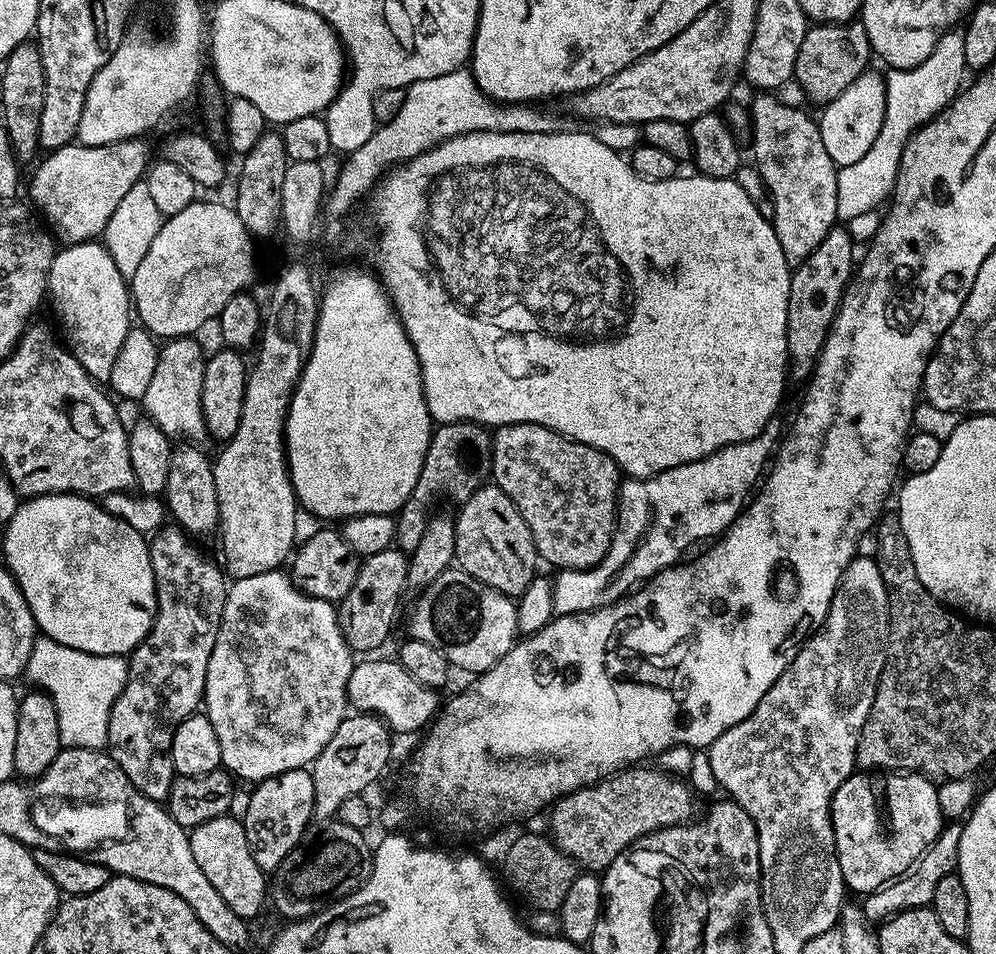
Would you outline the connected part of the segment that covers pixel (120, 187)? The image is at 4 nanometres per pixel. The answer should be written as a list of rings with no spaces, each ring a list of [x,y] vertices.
[[[137,138],[89,148],[82,143],[73,142],[51,149],[45,155],[48,157],[35,165],[37,168],[32,172],[32,181],[29,184],[27,181],[26,192],[28,188],[32,195],[31,203],[51,225],[55,235],[64,239],[65,245],[84,244],[88,240],[96,240],[103,233],[104,227],[110,222],[110,214],[118,210],[118,202],[126,198],[130,186],[141,183],[149,167],[146,141],[147,139]]]

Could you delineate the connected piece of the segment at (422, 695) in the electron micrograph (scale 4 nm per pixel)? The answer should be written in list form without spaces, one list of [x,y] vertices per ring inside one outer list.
[[[364,658],[361,662],[353,663],[352,673],[350,674],[350,682],[348,683],[348,702],[353,709],[359,710],[361,713],[373,713],[383,719],[385,724],[393,733],[398,732],[416,732],[419,728],[427,729],[433,723],[434,717],[437,715],[438,709],[441,707],[442,700],[439,700],[437,689],[422,686],[422,682],[418,682],[414,678],[410,678],[410,674],[406,674],[406,670],[400,665],[399,659],[392,660],[372,660],[376,658]]]

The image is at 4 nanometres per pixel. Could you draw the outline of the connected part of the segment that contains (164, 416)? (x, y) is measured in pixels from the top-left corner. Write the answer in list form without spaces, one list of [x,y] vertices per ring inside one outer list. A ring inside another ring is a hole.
[[[177,336],[160,348],[158,366],[150,377],[150,386],[142,401],[147,419],[165,432],[170,438],[187,438],[192,442],[205,439],[204,419],[202,418],[202,376],[206,352],[192,336]],[[180,436],[180,437],[176,437]]]

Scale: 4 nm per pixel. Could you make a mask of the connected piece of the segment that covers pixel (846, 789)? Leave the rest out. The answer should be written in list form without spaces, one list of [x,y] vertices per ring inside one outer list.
[[[860,770],[842,782],[842,786],[838,786],[832,799],[832,829],[838,866],[842,866],[845,885],[859,894],[876,892],[904,873],[911,872],[924,856],[924,851],[939,838],[945,826],[946,817],[940,809],[938,787],[919,772],[888,770],[881,774],[876,770]]]

